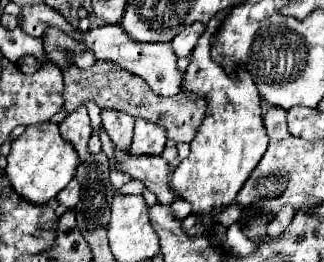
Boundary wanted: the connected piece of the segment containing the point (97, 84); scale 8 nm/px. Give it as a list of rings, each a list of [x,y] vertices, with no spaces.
[[[98,60],[88,70],[70,66],[64,72],[64,108],[66,112],[74,112],[74,108],[84,106],[88,100],[96,102],[100,108],[114,108],[114,110],[130,114],[132,118],[144,118],[154,124],[162,124],[162,128],[166,128],[168,140],[174,140],[174,142],[190,142],[194,134],[198,132],[198,126],[202,124],[204,112],[206,112],[204,100],[190,100],[182,92],[172,98],[158,96],[142,78],[126,72],[124,68],[120,70],[110,62],[102,62],[102,60]]]

